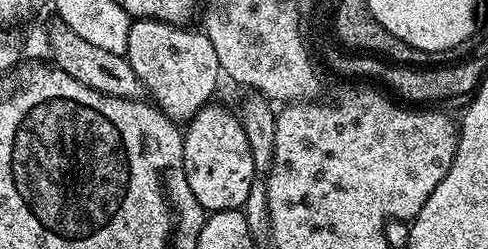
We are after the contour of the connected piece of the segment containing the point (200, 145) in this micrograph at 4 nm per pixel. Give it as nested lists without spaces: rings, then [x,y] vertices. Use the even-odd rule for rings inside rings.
[[[216,106],[203,107],[195,117],[188,120],[182,131],[186,181],[190,181],[194,197],[198,197],[198,205],[202,205],[208,213],[241,210],[245,206],[243,203],[252,195],[252,182],[258,178],[254,157],[250,153],[250,141],[246,141],[246,129],[235,114],[231,115],[226,108]]]

